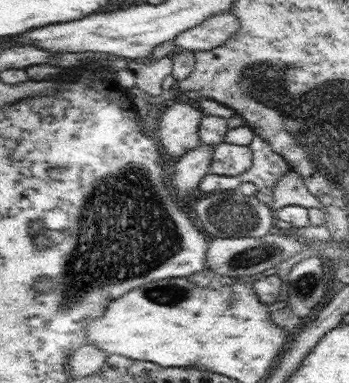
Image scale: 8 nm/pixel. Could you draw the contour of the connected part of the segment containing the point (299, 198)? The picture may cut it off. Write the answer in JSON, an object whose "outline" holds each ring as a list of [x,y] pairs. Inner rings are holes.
{"outline":[[[292,169],[288,170],[274,186],[273,202],[271,203],[274,213],[286,205],[301,205],[310,209],[317,207],[322,209],[320,200],[314,197],[303,182],[303,177]]]}

